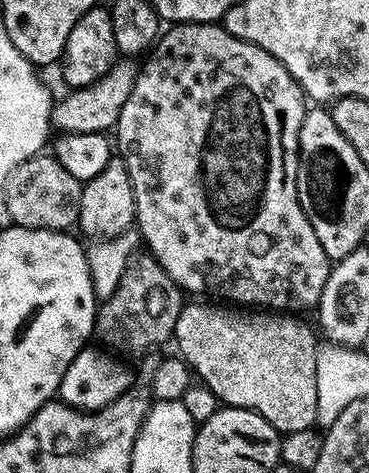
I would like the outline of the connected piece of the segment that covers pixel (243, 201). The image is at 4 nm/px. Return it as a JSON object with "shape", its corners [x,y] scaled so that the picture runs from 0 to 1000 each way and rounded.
{"shape":[[[596,49],[482,51],[450,57],[428,87],[401,112],[404,129],[371,146],[366,182],[333,222],[312,273],[312,321],[344,351],[355,376],[355,402],[366,402],[366,444],[371,463],[366,482],[379,493],[401,539],[428,550],[493,619],[526,617],[526,628],[596,630],[642,647],[683,647],[696,655],[759,655],[775,664],[816,664],[824,651],[856,653],[870,636],[875,605],[886,605],[897,552],[875,529],[832,452],[805,425],[805,334],[813,330],[810,292],[821,249],[832,235],[832,205],[821,188],[789,165],[783,150],[759,135],[724,106],[637,80]]]}

